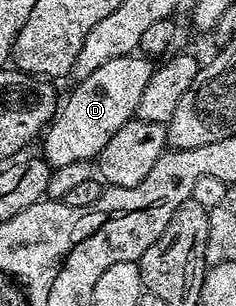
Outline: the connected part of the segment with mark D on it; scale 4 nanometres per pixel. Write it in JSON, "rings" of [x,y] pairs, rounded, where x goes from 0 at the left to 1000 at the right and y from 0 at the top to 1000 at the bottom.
{"rings":[[[602,176],[479,190],[445,216],[411,216],[394,242],[331,265],[284,330],[263,330],[229,392],[178,441],[174,507],[220,552],[292,542],[292,529],[398,526],[445,490],[445,464],[530,412],[589,363],[597,294],[631,281],[648,209]]]}

